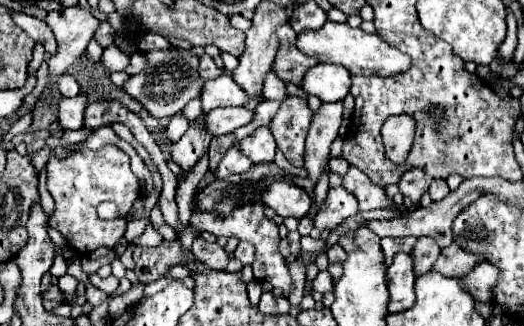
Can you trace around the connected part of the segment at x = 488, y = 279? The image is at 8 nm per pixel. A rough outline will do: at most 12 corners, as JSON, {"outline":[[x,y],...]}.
{"outline":[[480,263],[464,277],[476,301],[492,303],[500,269]]}

